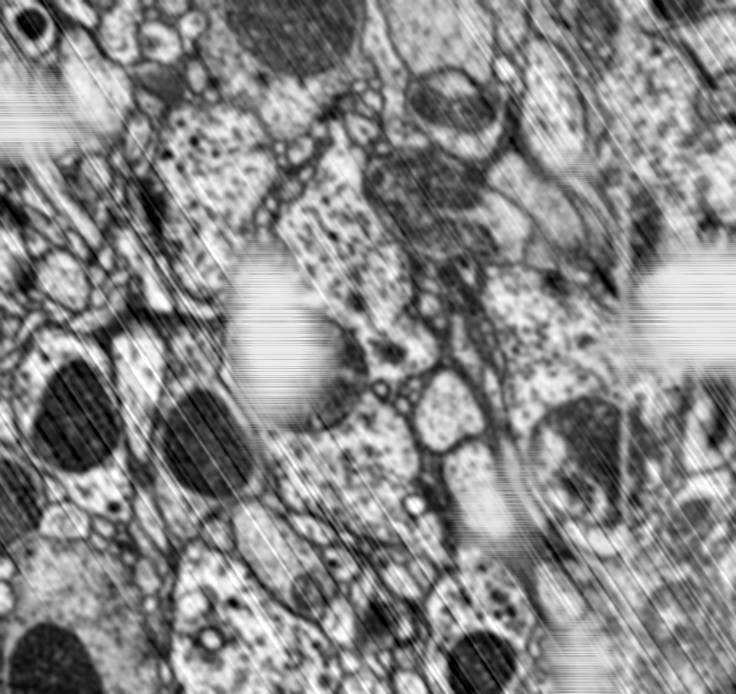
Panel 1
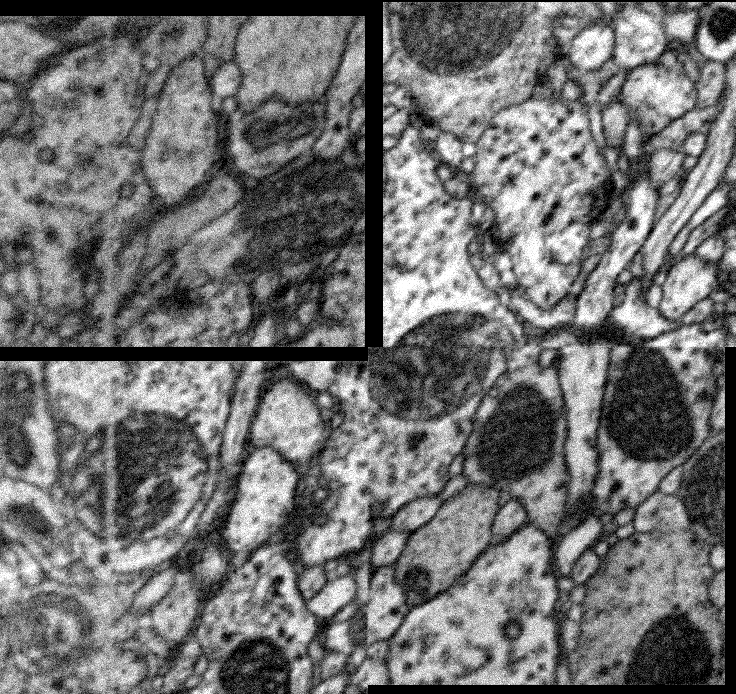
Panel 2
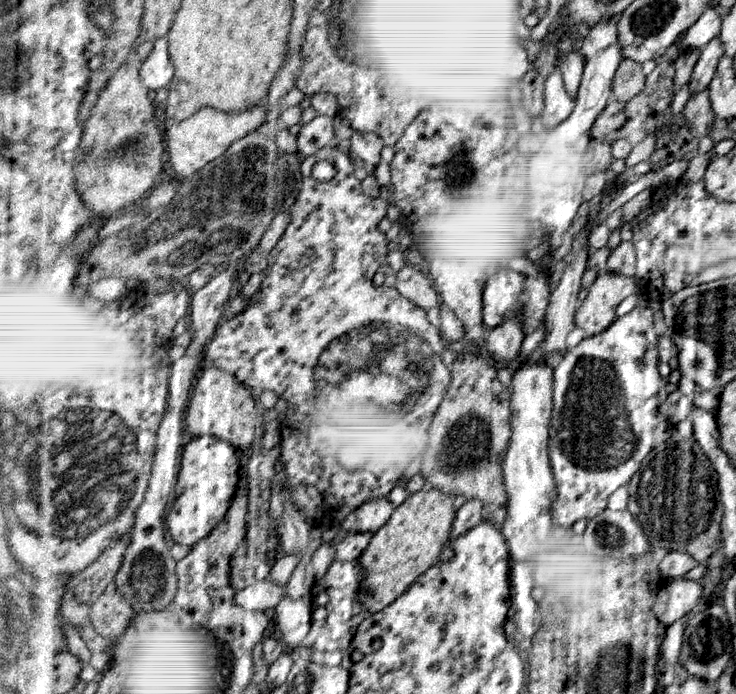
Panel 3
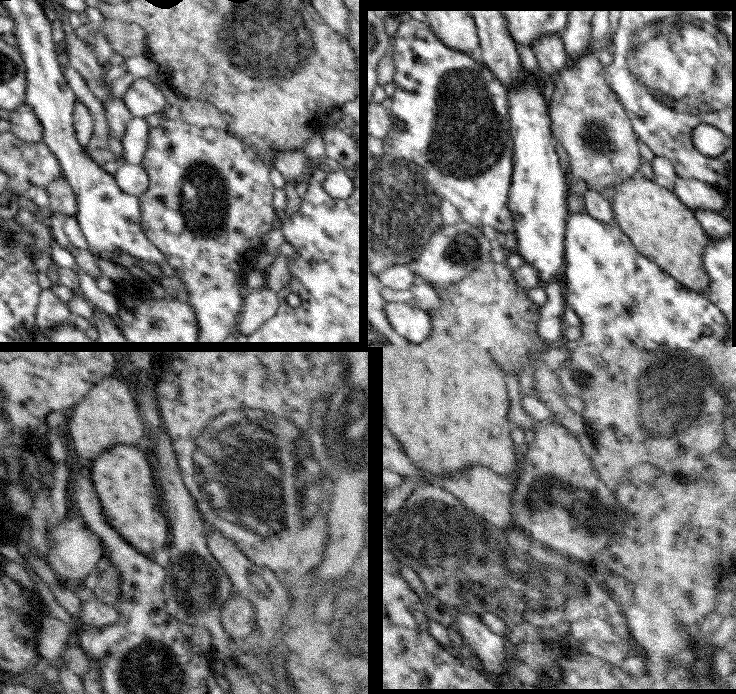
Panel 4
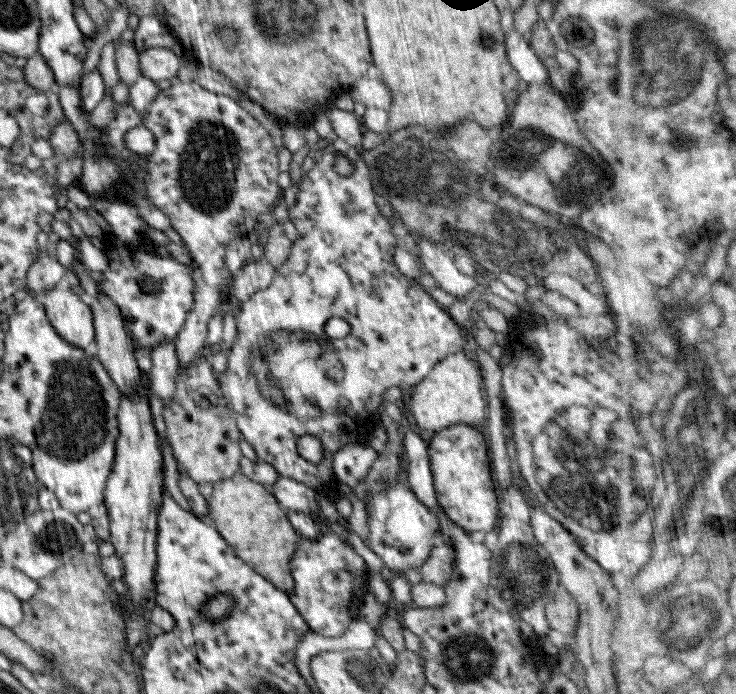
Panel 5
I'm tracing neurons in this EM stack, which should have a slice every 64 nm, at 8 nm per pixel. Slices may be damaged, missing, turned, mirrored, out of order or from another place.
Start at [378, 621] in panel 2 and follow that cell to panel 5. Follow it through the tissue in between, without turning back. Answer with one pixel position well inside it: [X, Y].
[328, 579]

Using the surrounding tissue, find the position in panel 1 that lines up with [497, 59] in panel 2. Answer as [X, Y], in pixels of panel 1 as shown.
[253, 57]

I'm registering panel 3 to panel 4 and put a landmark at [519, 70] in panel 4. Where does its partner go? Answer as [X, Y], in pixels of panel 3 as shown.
[537, 366]

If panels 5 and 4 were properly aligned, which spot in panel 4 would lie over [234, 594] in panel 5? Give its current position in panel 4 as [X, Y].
[642, 291]

